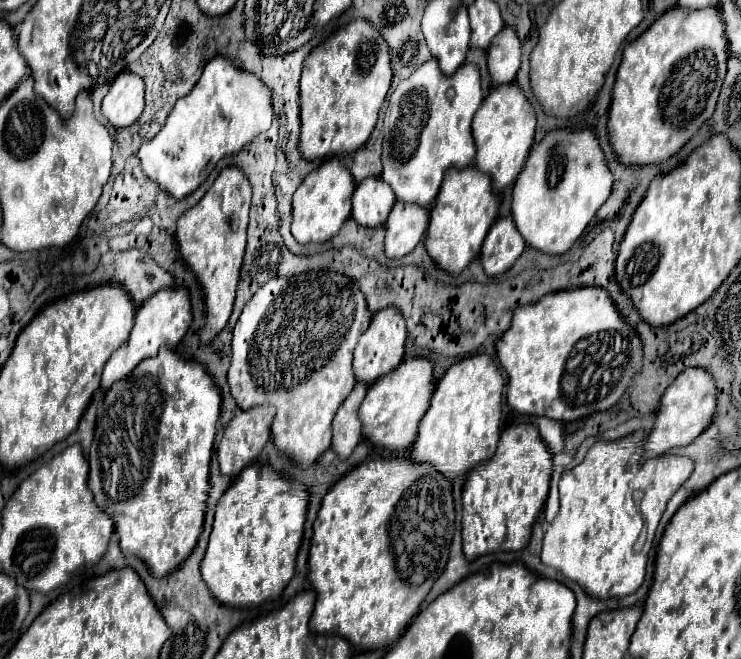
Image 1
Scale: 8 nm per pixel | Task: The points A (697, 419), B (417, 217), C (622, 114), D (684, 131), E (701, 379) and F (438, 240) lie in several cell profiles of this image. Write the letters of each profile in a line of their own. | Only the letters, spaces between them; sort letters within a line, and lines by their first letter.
A E
B
C D
F

